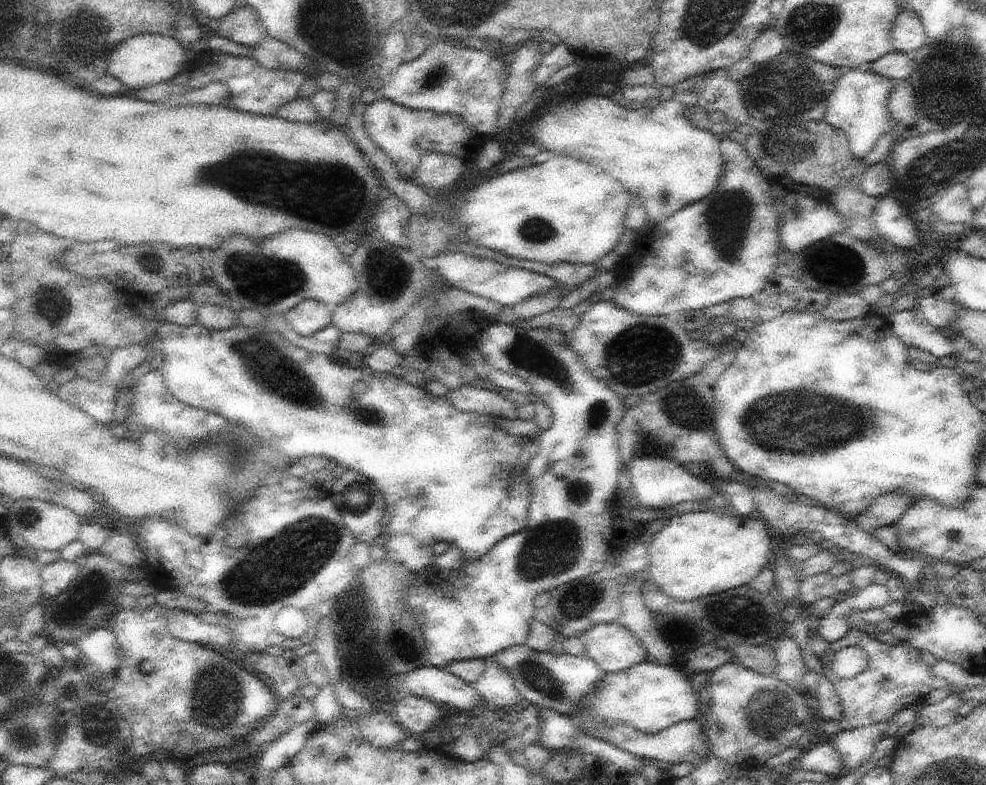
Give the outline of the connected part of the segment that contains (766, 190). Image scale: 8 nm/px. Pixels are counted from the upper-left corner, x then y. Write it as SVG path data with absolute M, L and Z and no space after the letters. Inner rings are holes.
M721 138L721 154L725 162L725 176L717 190L671 214L667 220L657 226L649 226L633 242L631 254L619 260L619 272L615 272L615 304L639 314L639 316L667 316L671 322L677 322L683 312L695 312L723 304L727 300L745 300L759 294L777 268L777 252L781 250L781 220L779 220L779 200L773 194L773 184L767 174L757 168L747 150L729 140Z

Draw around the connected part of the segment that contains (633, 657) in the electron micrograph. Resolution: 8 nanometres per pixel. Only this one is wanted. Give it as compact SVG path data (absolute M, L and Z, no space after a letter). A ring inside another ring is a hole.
M597 624L593 630L585 632L581 640L585 642L587 656L607 674L625 672L647 662L647 652L641 646L641 640L637 640L637 636L623 624Z

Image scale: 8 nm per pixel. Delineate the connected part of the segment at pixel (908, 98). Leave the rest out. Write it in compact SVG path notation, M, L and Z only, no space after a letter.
M909 80L905 82L895 82L895 86L891 88L889 94L889 114L893 116L895 122L901 122L905 126L915 126L917 120L917 100L915 100L915 92L909 84Z

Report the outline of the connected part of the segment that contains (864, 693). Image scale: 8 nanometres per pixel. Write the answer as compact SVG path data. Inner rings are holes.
M849 628L849 632L843 638L829 644L829 650L825 652L825 656L819 662L823 666L823 674L833 684L833 688L839 696L839 704L841 704L839 728L841 730L851 730L851 728L855 730L855 728L863 728L869 724L887 726L897 712L905 710L909 704L923 702L923 698L933 688L951 688L947 684L947 680L933 676L931 666L927 666L919 658L919 652L909 642L901 642L897 646L881 644L881 642L873 640L873 636L869 636L865 630L855 630L855 628ZM851 646L859 646L867 654L867 668L851 680L841 680L833 672L831 662L841 648L851 648Z

